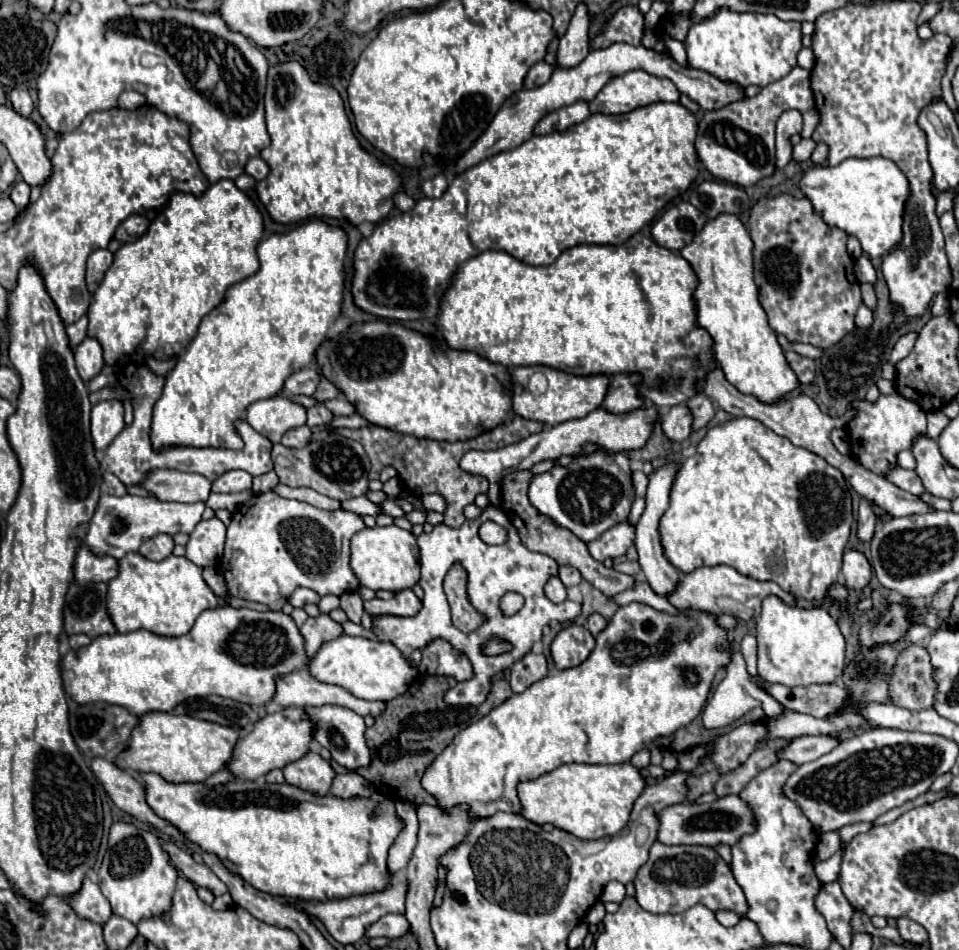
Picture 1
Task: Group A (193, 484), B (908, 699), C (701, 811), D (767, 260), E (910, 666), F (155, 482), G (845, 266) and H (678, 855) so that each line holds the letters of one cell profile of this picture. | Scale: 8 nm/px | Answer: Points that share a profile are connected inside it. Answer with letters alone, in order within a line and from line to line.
A F
B E
C
D G
H

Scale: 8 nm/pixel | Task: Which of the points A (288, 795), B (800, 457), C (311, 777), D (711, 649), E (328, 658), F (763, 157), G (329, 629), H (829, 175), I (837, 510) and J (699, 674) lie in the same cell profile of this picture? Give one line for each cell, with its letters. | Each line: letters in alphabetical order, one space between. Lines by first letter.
A
B I
C
D J
E
F
G
H

